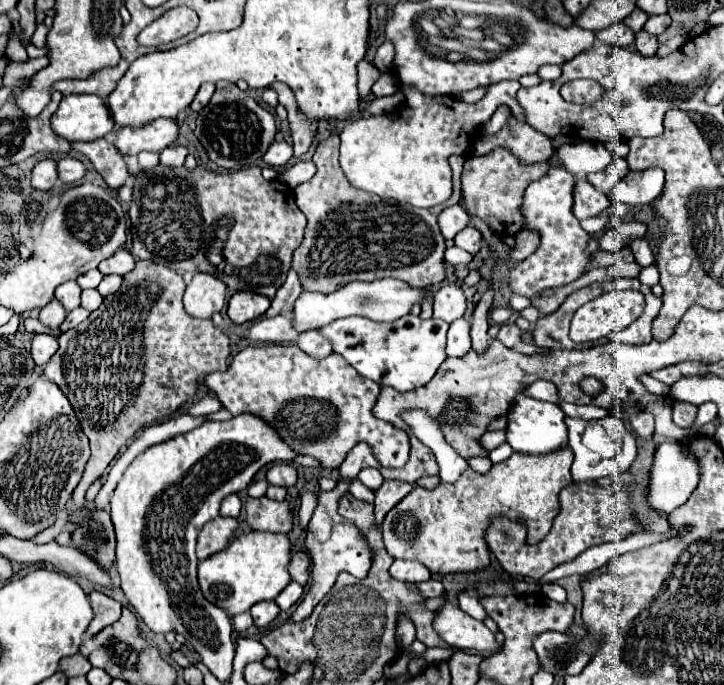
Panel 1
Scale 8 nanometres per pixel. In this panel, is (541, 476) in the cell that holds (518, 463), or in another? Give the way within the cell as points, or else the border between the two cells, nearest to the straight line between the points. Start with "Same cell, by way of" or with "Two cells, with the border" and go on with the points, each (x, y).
Same cell, by way of (529, 474)

